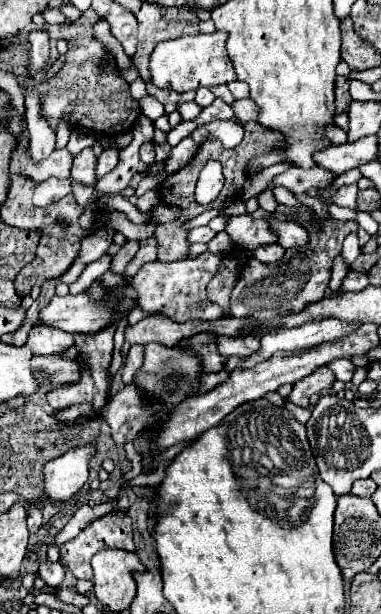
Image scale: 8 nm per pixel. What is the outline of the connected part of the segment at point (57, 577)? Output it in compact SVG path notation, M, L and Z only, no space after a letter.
M41 561L39 563L39 571L37 571L37 577L41 577L47 585L55 585L59 587L63 577L65 577L65 569L63 565L57 561L57 563L51 563L51 561Z

